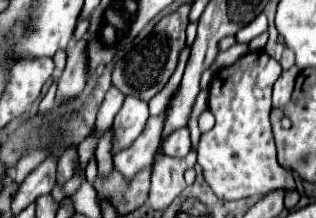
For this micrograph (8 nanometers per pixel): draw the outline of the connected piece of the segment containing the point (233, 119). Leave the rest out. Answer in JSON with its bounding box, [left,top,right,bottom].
[197,52,295,200]

